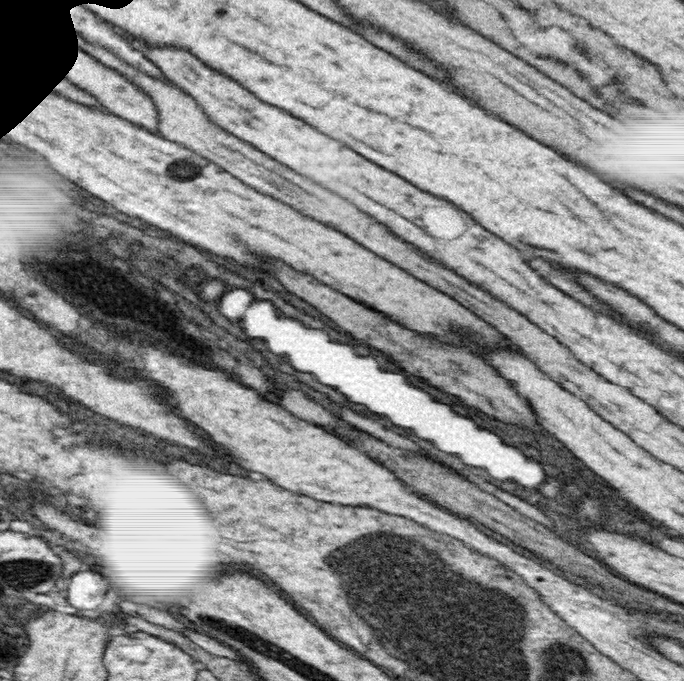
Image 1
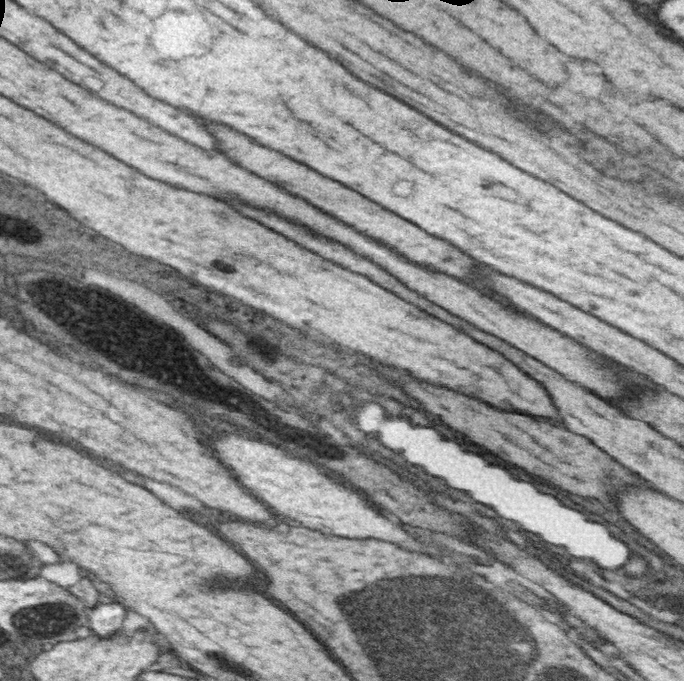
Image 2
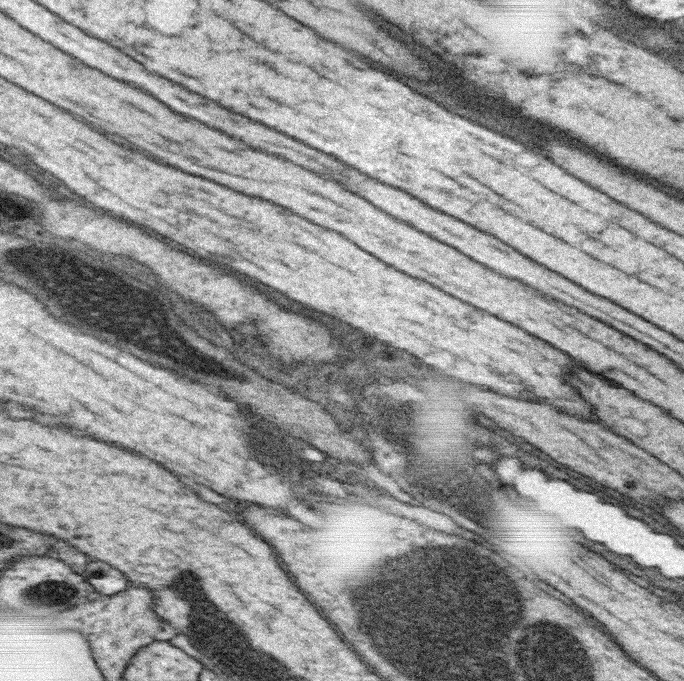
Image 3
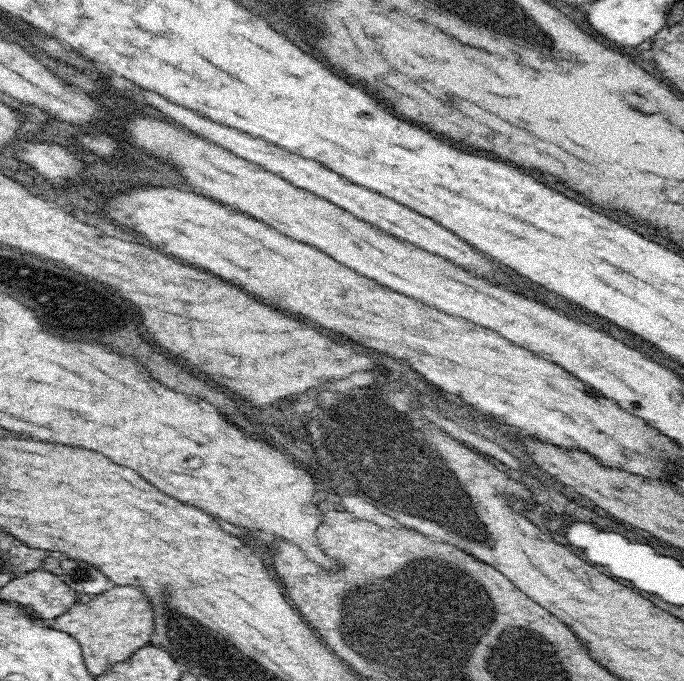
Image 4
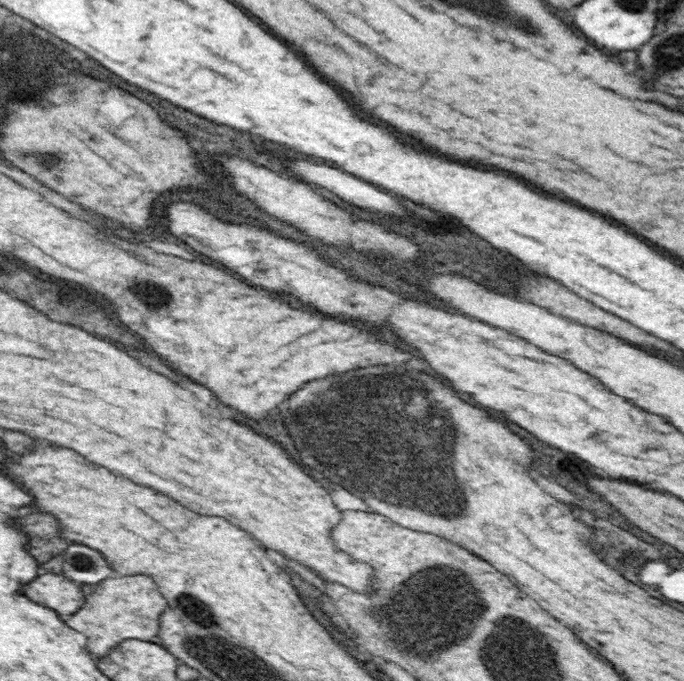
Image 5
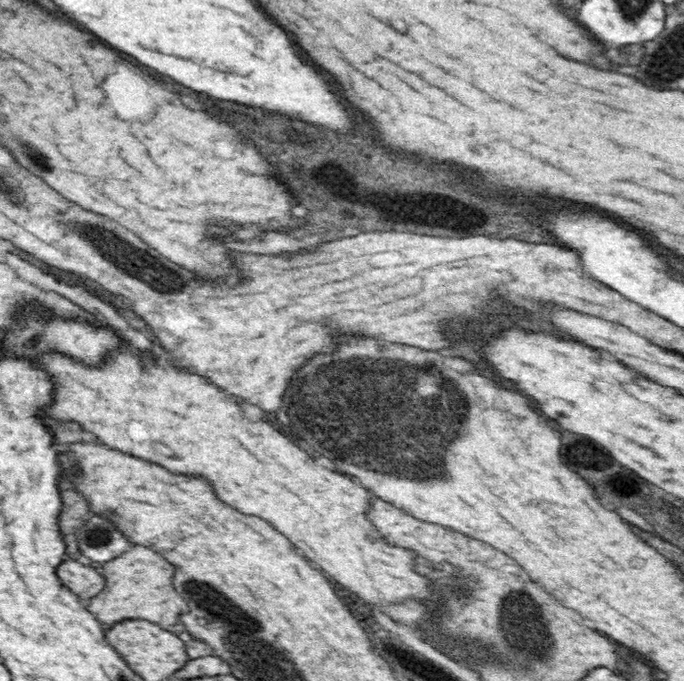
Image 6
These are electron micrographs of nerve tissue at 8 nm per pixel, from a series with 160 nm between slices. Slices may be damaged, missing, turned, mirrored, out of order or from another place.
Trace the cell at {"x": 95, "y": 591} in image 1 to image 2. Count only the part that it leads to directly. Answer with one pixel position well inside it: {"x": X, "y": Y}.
{"x": 105, "y": 618}

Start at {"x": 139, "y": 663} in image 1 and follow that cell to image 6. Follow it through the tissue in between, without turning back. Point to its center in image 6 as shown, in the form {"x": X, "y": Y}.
{"x": 154, "y": 654}

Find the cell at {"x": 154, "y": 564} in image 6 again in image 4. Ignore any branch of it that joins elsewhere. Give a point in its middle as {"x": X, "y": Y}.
{"x": 114, "y": 623}

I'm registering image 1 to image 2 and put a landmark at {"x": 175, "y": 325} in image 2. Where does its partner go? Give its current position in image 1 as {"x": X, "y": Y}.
{"x": 166, "y": 280}

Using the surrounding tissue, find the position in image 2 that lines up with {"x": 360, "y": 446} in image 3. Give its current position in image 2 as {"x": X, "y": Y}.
{"x": 367, "y": 473}

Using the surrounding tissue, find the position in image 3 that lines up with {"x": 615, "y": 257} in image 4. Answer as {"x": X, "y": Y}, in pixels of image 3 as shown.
{"x": 634, "y": 244}

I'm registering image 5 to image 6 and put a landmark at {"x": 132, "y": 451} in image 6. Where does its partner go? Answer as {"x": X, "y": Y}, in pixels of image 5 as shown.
{"x": 119, "y": 464}

